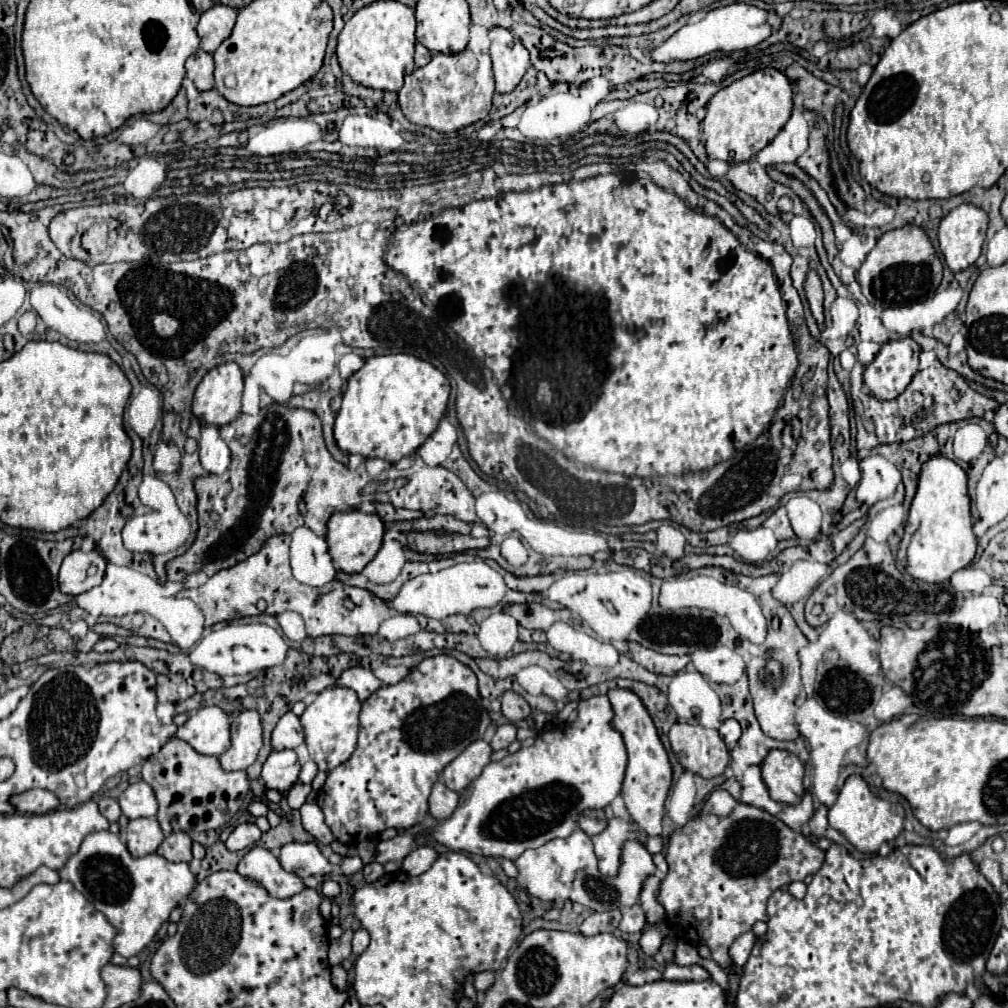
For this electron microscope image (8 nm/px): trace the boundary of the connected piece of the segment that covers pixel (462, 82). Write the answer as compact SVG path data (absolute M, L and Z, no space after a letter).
M464 49L456 55L436 53L428 65L414 69L398 91L398 105L412 123L430 127L438 133L450 133L484 119L492 107L492 95L494 75L490 55L476 55Z

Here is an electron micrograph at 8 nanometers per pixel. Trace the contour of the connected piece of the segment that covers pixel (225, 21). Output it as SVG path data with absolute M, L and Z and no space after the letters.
M214 5L202 13L198 23L198 35L202 39L200 47L206 53L214 53L220 47L220 43L228 39L236 23L236 15L236 9L228 5Z

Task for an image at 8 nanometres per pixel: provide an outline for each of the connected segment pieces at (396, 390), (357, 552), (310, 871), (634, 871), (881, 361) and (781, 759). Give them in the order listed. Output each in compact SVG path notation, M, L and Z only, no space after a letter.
M406 353L370 357L366 359L364 367L358 373L354 373L346 383L346 391L342 393L342 407L336 415L334 439L338 447L346 453L358 453L366 459L378 457L388 463L396 463L402 457L412 455L420 445L426 443L432 431L436 431L440 419L446 413L448 395L450 395L448 379L436 367L422 359L416 359Z
M358 509L334 513L328 521L326 543L328 543L328 553L334 561L336 571L360 573L378 553L378 549L382 545L382 535L384 535L384 523L380 521L378 515L366 515Z
M286 843L280 849L280 865L290 871L304 877L310 875L328 875L330 873L330 863L328 859L320 853L316 843Z
M574 831L566 839L552 839L538 849L528 849L514 861L518 869L518 885L534 897L552 903L574 901L592 911L610 911L632 907L638 903L644 879L654 875L656 865L652 863L652 855L646 851L646 845L636 841L636 849L632 847L632 861L628 859L628 875L620 877L604 877L597 867L597 857L591 838L582 831Z
M906 337L888 341L864 369L864 383L876 399L896 399L918 371L920 345Z
M776 749L766 755L760 767L762 767L762 779L772 799L786 805L800 803L804 795L804 785L802 785L804 765L796 755Z

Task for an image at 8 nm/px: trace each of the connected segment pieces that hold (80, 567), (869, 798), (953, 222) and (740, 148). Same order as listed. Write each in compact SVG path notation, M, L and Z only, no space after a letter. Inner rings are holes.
M72 551L60 567L60 575L58 575L58 583L60 583L60 591L64 591L66 595L80 595L84 591L90 591L92 587L100 585L102 577L104 577L104 567L106 567L106 559L98 553L98 551L90 551L90 553L82 553L82 551ZM88 567L96 567L96 575L88 577L86 571Z
M852 775L846 779L836 803L830 807L828 813L830 825L840 831L860 853L876 855L882 843L896 839L903 831L904 810L900 803L891 803L885 799L878 799L868 789L866 781L860 775Z
M960 205L940 221L938 241L946 265L952 273L976 263L988 229L988 215L976 205Z
M778 69L750 73L732 85L720 89L706 105L704 141L708 159L742 163L764 149L786 125L792 113L792 85ZM734 153L734 159L732 159Z

